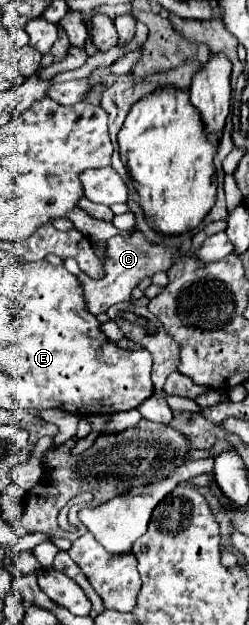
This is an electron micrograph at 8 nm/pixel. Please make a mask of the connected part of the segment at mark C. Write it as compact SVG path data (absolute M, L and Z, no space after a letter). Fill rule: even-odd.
M138 231L132 235L132 239L124 239L120 235L108 239L108 257L102 259L104 269L106 269L106 277L104 279L88 279L78 265L72 259L64 259L64 265L70 273L74 273L80 279L80 285L84 289L84 299L86 299L86 309L92 315L100 315L104 313L108 307L120 303L120 301L130 301L130 293L132 289L144 279L144 277L152 277L158 271L168 271L170 263L174 263L174 259L184 253L182 249L166 249L166 247L158 247L158 245L150 245L144 235Z

